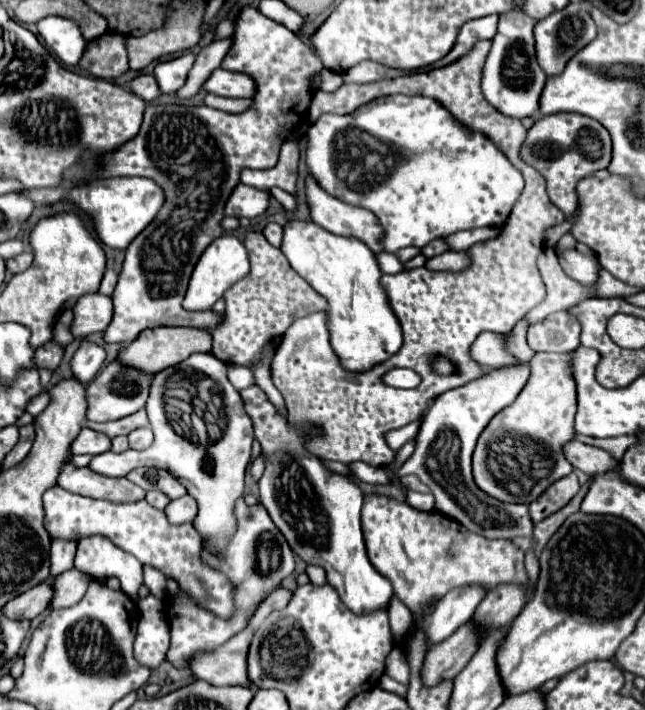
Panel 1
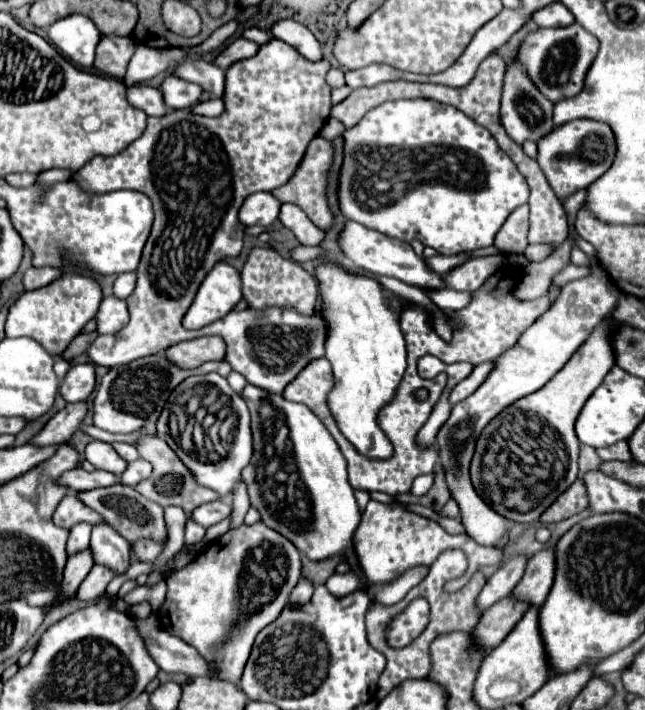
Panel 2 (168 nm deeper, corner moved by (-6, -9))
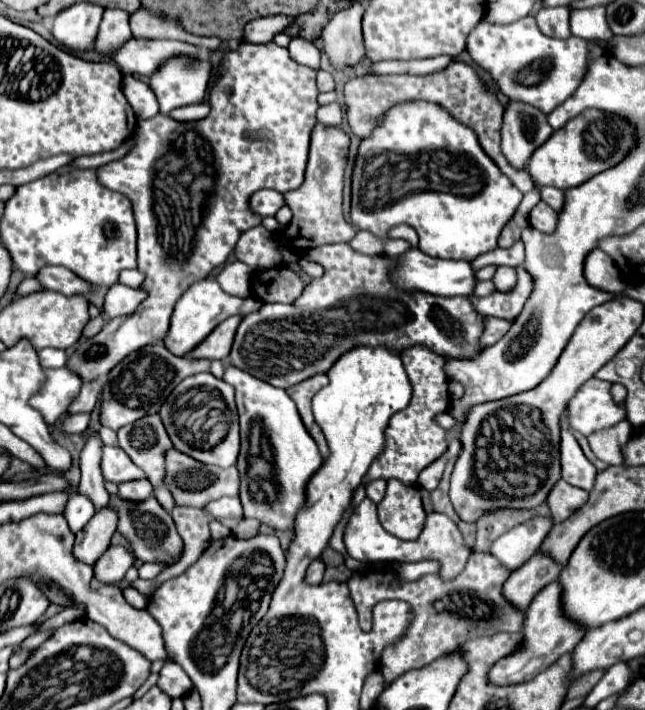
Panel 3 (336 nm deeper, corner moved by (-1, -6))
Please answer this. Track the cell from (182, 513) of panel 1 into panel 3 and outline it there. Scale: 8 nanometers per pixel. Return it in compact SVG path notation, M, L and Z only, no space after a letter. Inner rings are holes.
M223 497L223 499L217 499L217 501L209 501L205 505L205 511L213 519L241 517L243 515L243 507L241 507L239 497Z

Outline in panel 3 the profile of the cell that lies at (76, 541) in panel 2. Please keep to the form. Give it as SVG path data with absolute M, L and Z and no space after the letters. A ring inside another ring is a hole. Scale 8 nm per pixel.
M73 493L71 501L67 503L67 513L65 513L71 533L79 533L93 515L95 515L95 509L91 501L87 501L87 497L83 497L81 493Z

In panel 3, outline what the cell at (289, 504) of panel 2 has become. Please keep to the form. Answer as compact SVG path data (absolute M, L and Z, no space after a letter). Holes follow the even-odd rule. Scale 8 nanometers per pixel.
M227 365L223 381L235 387L241 421L241 455L237 459L237 469L241 475L239 499L245 517L257 519L271 529L293 531L295 517L307 501L309 479L323 465L319 447L303 425L295 403L283 389L267 385L261 379L255 379L249 373L235 369L233 365ZM255 419L261 419L263 431L259 433L251 427L251 421Z

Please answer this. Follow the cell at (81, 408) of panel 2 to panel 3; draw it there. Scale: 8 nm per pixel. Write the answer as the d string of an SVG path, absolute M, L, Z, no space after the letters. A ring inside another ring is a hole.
M89 381L83 383L83 389L79 393L79 397L75 397L75 401L71 401L67 415L75 415L75 413L91 413L99 401L99 393L101 393L101 381Z

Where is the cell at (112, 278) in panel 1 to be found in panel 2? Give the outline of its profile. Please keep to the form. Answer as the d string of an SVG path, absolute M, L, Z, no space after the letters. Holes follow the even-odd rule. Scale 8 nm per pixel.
M126 272L126 274L120 274L114 282L114 296L118 298L128 298L134 290L134 284L136 284L136 274L134 272Z

